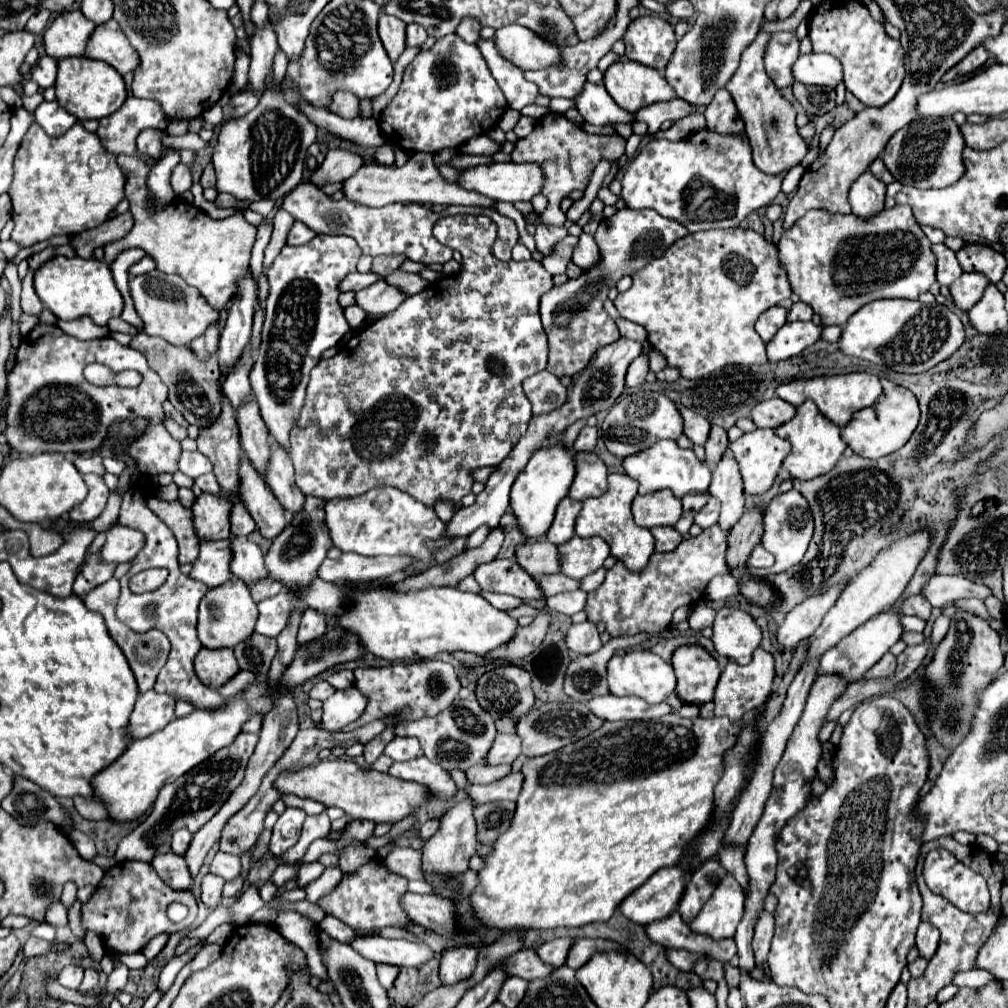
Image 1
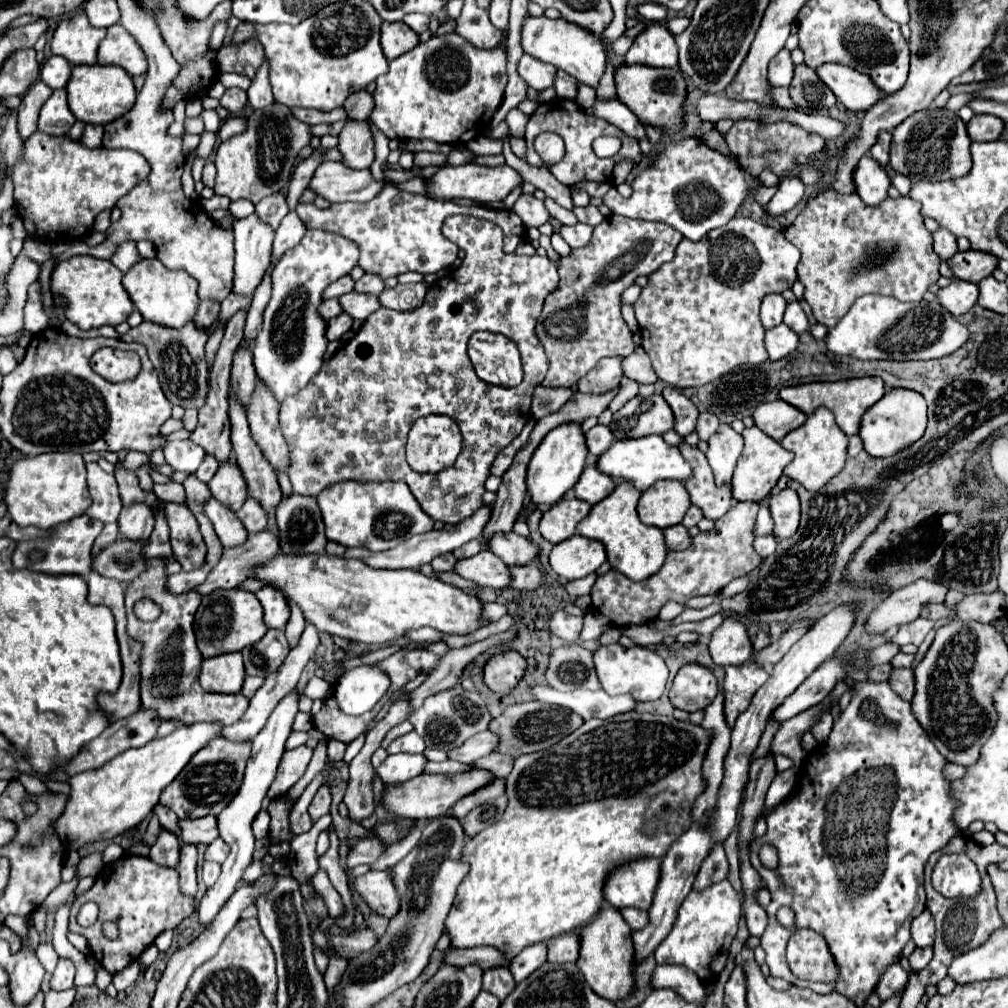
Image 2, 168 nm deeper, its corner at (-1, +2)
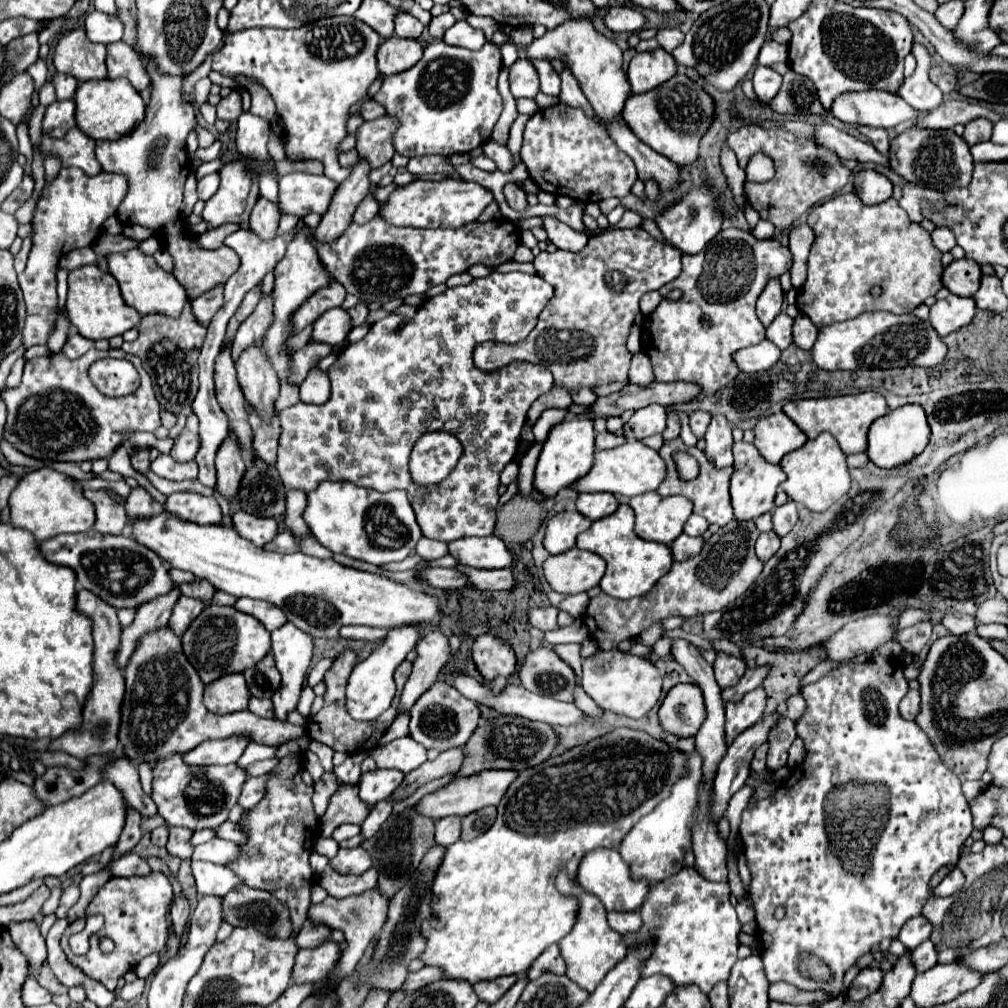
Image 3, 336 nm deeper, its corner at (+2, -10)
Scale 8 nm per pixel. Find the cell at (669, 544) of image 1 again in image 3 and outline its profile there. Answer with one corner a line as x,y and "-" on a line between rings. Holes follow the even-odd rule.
685,533
675,539
671,543
671,553
673,553
673,559
675,561
685,561
685,559
691,559
695,557
703,547
703,539
701,537
687,537

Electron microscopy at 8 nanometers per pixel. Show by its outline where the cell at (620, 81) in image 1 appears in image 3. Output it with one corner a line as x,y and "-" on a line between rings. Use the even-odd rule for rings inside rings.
675,75
649,93
631,95
625,101
623,119
633,133
653,151
671,159
677,165
687,165
697,159
697,145
713,119
713,99
687,75

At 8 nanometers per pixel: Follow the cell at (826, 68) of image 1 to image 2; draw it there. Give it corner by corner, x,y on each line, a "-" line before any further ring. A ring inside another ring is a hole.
828,63
818,67
818,77
832,89
836,99
848,109
856,113
864,113
874,105
874,101
886,97
886,93
878,93
878,87
870,81
870,77
858,73
852,67

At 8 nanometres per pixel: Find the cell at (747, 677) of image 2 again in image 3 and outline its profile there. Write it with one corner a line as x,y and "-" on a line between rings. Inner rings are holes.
753,689
749,693
743,695
743,699
739,703
727,701
727,725
725,725
725,735
727,735
727,743
731,745
731,741
743,733
743,729
751,727
753,723
757,723
763,717
765,711
765,689

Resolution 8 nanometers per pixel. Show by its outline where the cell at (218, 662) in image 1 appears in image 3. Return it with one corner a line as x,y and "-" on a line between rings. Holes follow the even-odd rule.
227,673
209,685
205,685
203,703
211,713
233,713
247,709
249,703
249,689
245,685
243,673

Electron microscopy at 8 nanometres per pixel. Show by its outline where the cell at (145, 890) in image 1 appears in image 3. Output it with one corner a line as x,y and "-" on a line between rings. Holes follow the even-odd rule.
153,871
147,877
111,877
101,889
99,893
93,897
93,901
87,907
87,915
95,915
101,913
105,917
105,925
93,933
89,937
89,951
85,955
73,955
73,951
69,949
69,937
77,931
85,929
85,919
79,919
75,923
71,923
61,939
61,947
67,953
67,959
81,967
87,975
91,975
91,979
103,983
109,991
113,991
119,983
119,979
131,971
143,957
157,953
165,947
167,937
169,937
169,907
171,907
171,899
173,899
173,889
169,879
161,873
161,871
-
105,935
109,939
113,939
115,943
115,951
113,953
101,953
99,949
99,937

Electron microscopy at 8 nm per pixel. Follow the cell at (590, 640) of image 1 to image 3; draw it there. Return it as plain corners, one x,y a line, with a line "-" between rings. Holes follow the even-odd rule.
547,607
547,609
533,609
529,613
529,623
541,631
557,631
559,623
557,623
557,607

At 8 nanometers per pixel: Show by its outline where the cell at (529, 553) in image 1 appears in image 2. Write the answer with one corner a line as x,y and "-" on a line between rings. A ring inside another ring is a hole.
514,531
496,533
486,543
486,549
490,549
506,565
526,565
538,557
538,545
520,537

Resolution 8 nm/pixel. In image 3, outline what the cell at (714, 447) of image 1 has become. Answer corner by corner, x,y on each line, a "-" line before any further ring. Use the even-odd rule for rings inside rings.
695,411
695,413
689,417
689,427
691,427
691,431
693,431
693,435
695,435
697,439
703,439
709,423
711,423
711,415
705,413
705,411

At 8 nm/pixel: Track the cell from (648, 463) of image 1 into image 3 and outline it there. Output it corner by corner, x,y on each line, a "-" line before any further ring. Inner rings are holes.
627,441
621,447
607,449
607,451
597,451
593,459
591,471
573,485
579,493
613,493
613,495
625,495
625,497
635,497
647,491
657,491
657,487
663,483
667,475
665,461
659,457
659,453
641,441

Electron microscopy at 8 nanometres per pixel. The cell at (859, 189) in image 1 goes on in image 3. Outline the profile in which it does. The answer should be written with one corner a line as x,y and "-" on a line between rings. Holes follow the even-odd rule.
867,169
855,173
855,193
863,205
879,205
891,197
893,183
879,171

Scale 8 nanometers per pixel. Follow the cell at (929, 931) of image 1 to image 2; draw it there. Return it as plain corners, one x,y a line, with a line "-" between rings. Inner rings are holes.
924,909
918,917
914,917
910,933
912,933
912,941
918,947
928,947
934,943
934,917
928,909

